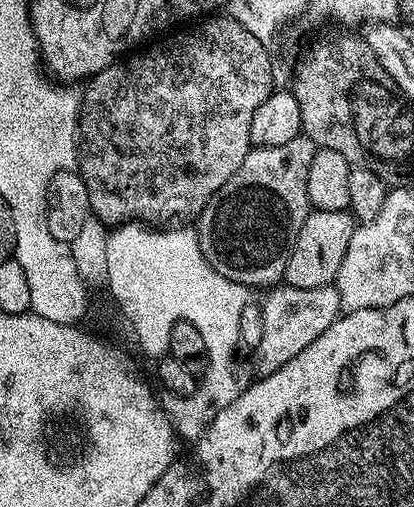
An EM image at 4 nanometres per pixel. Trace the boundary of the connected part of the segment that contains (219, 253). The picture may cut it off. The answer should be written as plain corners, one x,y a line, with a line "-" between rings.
303,136
286,144
278,144
278,148
255,147
249,150
246,160
242,160
242,168
238,168
238,172
234,172
234,176
230,176
230,180
226,180
216,195
204,204
204,211
194,229
202,256
210,268
214,268
214,272
249,288
272,288
283,279
288,253
298,236
304,215
310,210
306,196
306,176
310,172
310,160
314,160
316,149
317,146

